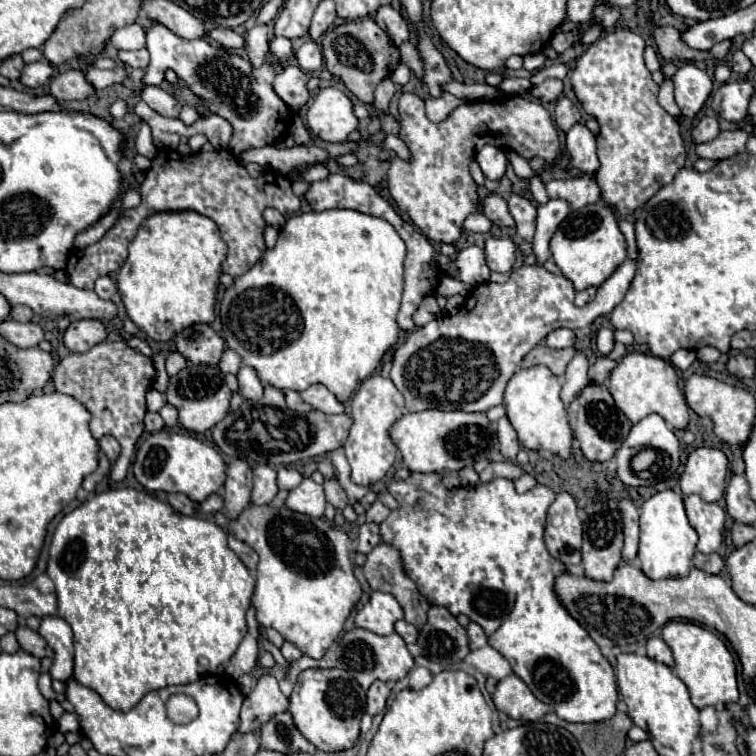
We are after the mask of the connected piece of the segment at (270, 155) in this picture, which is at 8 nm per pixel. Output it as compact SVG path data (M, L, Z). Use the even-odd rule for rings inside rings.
M267 145L261 149L249 149L241 153L241 163L257 163L257 165L271 165L277 173L287 175L303 165L313 165L313 163L325 163L329 159L327 149L317 147L317 145L293 145L293 147L277 147L277 145Z

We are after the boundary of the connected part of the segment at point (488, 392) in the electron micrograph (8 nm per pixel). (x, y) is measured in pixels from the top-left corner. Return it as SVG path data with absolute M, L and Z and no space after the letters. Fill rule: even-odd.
M627 259L617 271L599 287L597 297L589 301L585 307L575 307L573 285L561 275L551 273L541 265L523 265L517 269L507 283L483 283L479 285L473 295L465 299L465 309L457 311L455 315L443 315L427 323L425 327L415 329L407 341L395 351L391 379L395 387L405 397L405 407L409 411L425 411L425 409L439 409L439 411L467 411L467 413L487 413L491 407L503 403L503 391L507 381L517 371L517 365L523 357L537 347L551 331L559 327L579 329L591 325L597 317L609 315L615 305L619 305L637 273L637 261ZM409 367L415 369L413 377L409 379Z

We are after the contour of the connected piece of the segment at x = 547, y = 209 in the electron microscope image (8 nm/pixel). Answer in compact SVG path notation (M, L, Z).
M530 191L523 192L523 195L537 207L537 231L535 231L535 239L533 239L533 251L535 251L535 257L539 259L539 263L543 263L545 259L551 257L549 241L551 241L555 229L569 215L571 209L565 199L549 199L545 205L539 205Z

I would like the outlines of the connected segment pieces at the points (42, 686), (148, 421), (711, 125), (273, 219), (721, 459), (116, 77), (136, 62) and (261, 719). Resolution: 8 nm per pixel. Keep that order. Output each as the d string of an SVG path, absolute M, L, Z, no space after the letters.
M41 673L38 681L39 689L42 695L47 699L55 699L59 703L62 703L65 699L59 698L59 695L56 694L52 689L52 678L48 673Z
M147 413L147 415L145 415L145 429L147 429L149 433L159 431L159 429L163 429L163 427L165 427L165 423L163 423L163 419L161 419L159 413Z
M701 117L701 121L691 131L691 139L695 145L707 143L707 141L715 139L717 135L719 135L719 123L715 117Z
M267 208L263 213L263 218L267 225L281 228L285 225L285 217L274 208Z
M699 447L689 453L685 471L681 475L683 495L697 493L703 501L715 503L725 493L727 457L721 449Z
M117 65L115 69L97 69L97 67L89 67L85 71L85 79L95 87L95 89L105 89L109 85L121 83L127 77L125 69L121 65Z
M139 49L139 51L117 51L119 59L133 67L133 69L145 69L149 65L149 51L147 49Z
M273 675L259 677L255 689L245 697L241 709L241 733L249 733L267 723L273 715L287 711L289 699L281 693L279 683Z

